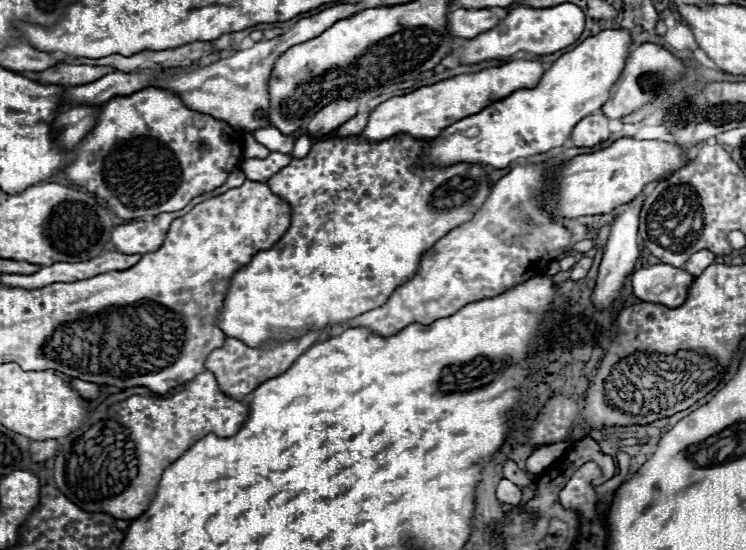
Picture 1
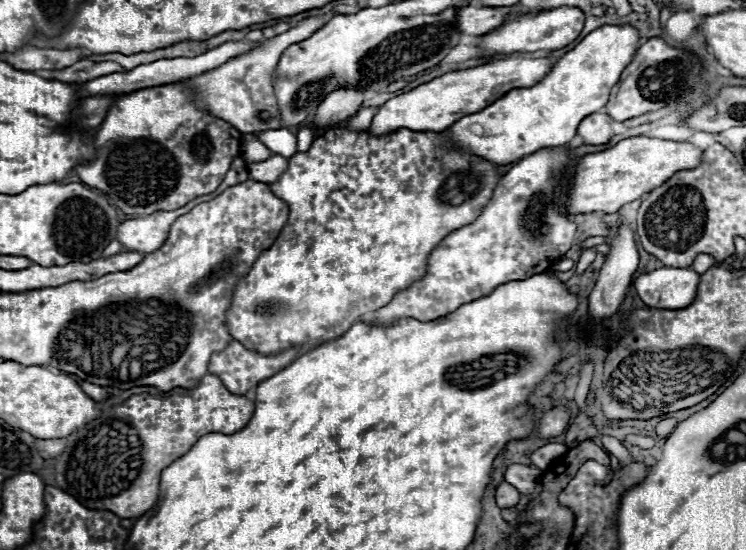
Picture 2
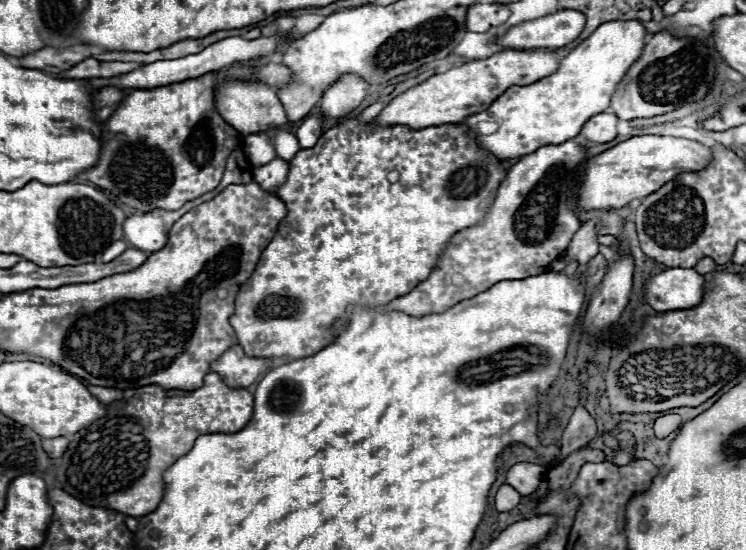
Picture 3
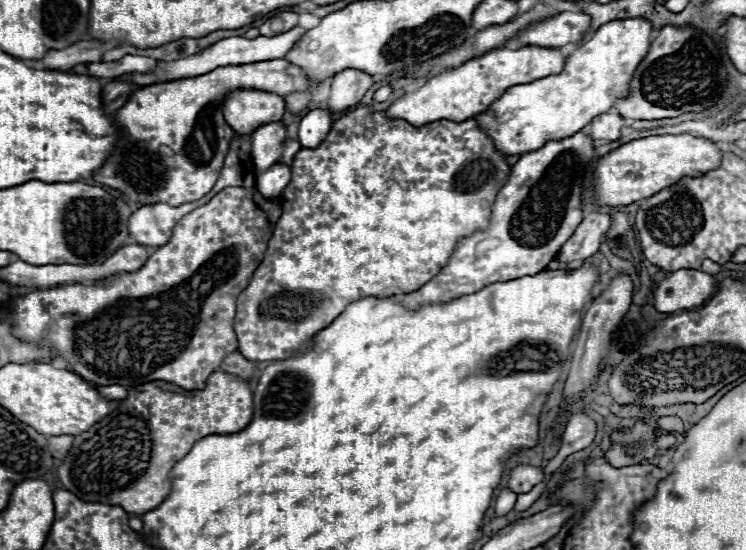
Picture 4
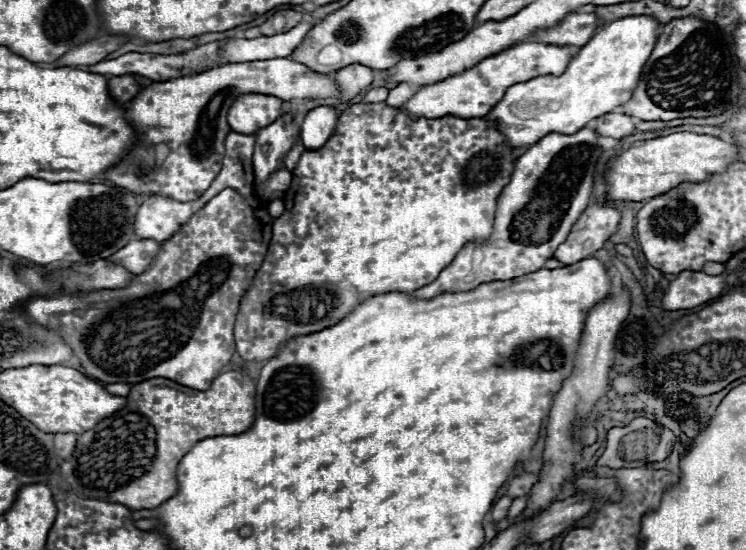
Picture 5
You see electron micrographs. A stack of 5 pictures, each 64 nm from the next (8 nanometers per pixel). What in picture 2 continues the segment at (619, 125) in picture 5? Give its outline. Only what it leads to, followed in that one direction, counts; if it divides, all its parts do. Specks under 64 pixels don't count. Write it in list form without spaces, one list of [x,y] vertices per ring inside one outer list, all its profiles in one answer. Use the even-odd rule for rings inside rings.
[[[592,114],[580,122],[578,136],[588,146],[606,144],[612,138],[610,124],[612,124],[612,118],[608,114]]]

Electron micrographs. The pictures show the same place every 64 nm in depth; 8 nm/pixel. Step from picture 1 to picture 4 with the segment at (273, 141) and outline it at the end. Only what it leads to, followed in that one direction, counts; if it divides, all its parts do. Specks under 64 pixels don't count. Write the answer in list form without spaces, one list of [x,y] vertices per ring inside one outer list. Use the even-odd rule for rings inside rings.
[[[286,138],[284,140],[284,146],[282,146],[282,158],[280,158],[280,162],[282,164],[292,164],[292,156],[296,156],[296,152],[300,152],[300,142],[298,140],[294,140],[294,138]]]

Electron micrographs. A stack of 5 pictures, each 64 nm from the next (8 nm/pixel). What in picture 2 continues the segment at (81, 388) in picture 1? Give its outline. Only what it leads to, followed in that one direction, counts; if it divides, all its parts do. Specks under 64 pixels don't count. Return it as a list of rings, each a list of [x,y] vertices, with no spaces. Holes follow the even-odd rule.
[[[78,382],[78,384],[80,384],[80,388],[82,388],[82,390],[92,398],[92,400],[96,400],[96,402],[104,400],[106,392],[104,392],[102,386],[96,386],[96,384],[90,384],[90,382]]]

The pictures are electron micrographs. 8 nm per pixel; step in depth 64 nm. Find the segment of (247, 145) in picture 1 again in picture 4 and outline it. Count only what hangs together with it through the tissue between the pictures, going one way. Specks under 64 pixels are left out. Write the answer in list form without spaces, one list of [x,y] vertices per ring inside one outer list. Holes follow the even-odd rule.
[[[280,122],[266,124],[250,134],[250,142],[252,142],[250,154],[258,172],[264,172],[266,168],[270,168],[280,160],[280,148],[286,138],[288,138],[286,128]]]

